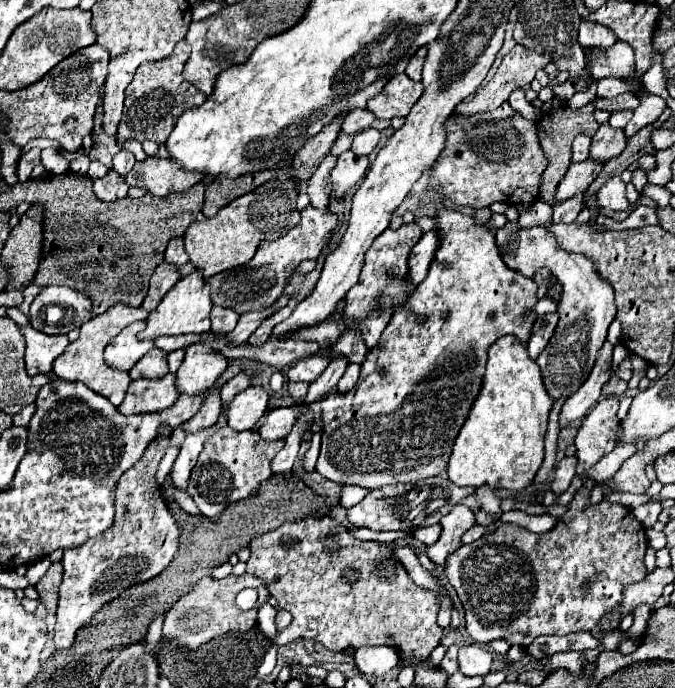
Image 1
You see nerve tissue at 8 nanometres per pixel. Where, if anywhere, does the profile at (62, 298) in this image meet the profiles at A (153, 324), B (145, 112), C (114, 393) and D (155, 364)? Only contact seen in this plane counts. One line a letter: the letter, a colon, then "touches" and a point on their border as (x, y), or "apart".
A: apart
B: apart
C: touches (86, 321)
D: apart

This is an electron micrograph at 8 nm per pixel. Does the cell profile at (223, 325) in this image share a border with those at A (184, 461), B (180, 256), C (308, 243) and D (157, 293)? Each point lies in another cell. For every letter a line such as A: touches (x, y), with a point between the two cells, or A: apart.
A: apart
B: apart
C: touches (227, 307)
D: apart

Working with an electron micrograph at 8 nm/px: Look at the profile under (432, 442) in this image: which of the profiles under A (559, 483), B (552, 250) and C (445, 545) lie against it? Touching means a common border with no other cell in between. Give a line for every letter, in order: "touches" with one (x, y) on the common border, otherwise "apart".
A: apart
B: touches (505, 264)
C: apart

